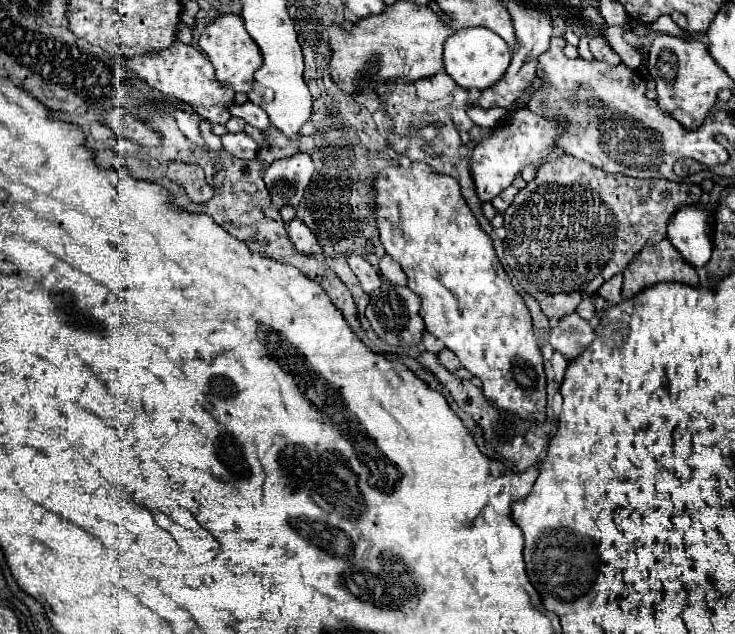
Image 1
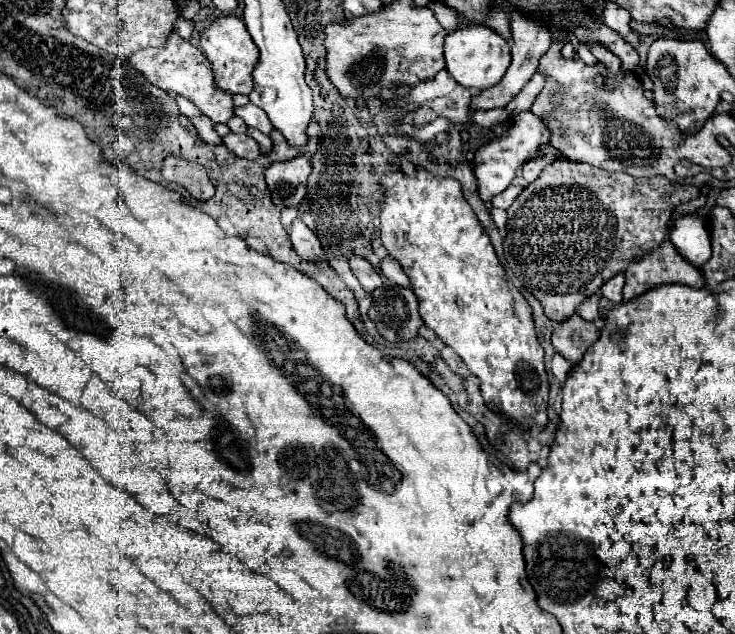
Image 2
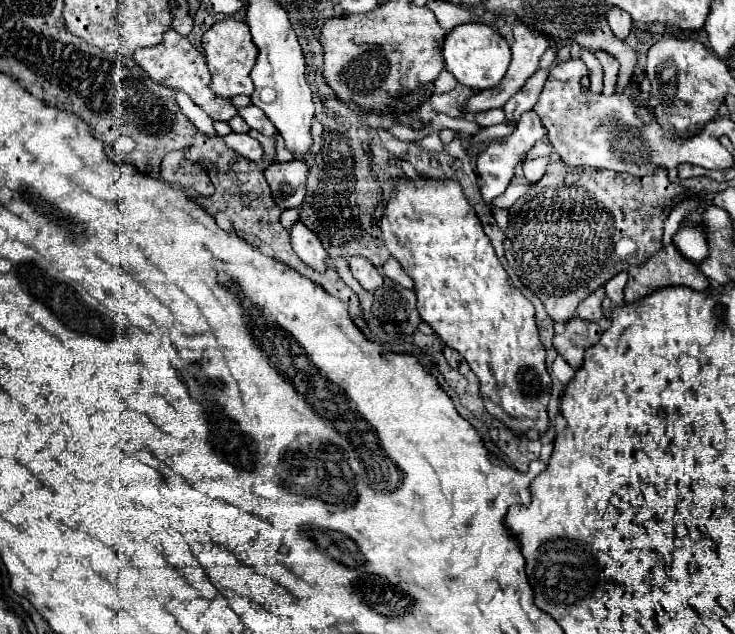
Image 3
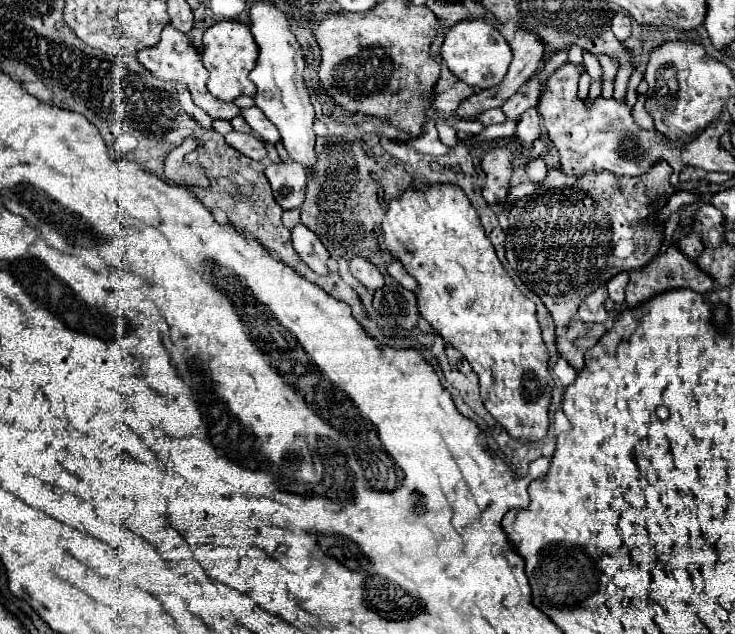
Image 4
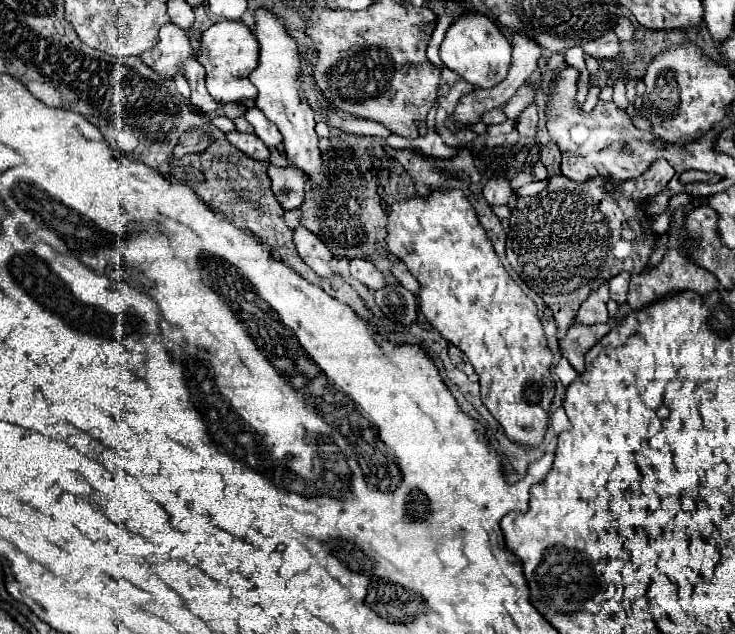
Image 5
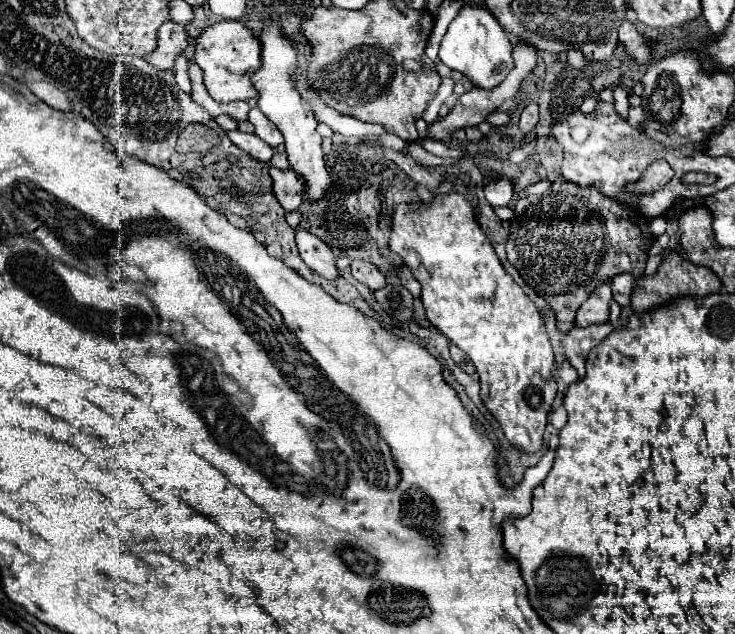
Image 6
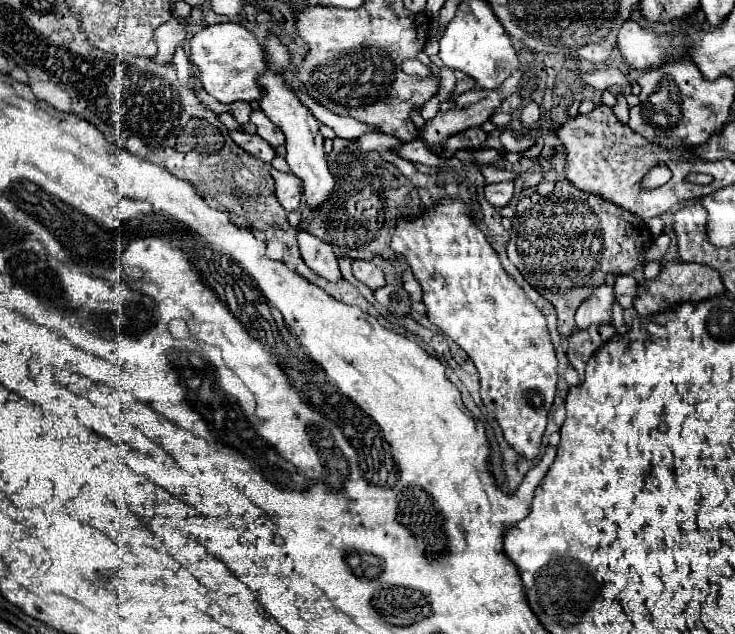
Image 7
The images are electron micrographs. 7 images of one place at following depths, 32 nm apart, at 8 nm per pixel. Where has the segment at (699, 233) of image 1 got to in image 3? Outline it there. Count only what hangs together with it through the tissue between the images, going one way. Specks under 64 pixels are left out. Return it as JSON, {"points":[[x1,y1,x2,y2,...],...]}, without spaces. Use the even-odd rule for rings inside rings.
{"points":[[696,224,682,226,674,236,674,244,690,262,696,264,700,264,708,254,708,242]]}

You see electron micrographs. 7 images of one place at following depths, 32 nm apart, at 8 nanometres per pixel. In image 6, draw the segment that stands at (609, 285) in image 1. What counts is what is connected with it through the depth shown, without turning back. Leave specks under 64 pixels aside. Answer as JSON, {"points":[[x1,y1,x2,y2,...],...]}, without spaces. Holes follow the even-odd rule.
{"points":[[630,274,614,276,614,280,612,280,612,294,614,294,614,300,620,306,630,306,632,290,634,290,634,278]]}

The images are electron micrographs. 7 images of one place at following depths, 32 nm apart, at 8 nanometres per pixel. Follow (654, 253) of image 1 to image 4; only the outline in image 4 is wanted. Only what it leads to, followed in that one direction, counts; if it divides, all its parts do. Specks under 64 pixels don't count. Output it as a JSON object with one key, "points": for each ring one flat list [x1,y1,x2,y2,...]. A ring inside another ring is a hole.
{"points":[[668,246,668,250,654,262,650,262,648,266,644,266,638,272,630,272,630,282,626,288,626,304,630,308,636,308,638,304,658,296,660,292,668,292,668,290,678,290,678,288,692,288,696,292,710,292,714,290,714,278,708,276,704,270,698,268,698,264,690,258,686,258,686,254,674,246]]}

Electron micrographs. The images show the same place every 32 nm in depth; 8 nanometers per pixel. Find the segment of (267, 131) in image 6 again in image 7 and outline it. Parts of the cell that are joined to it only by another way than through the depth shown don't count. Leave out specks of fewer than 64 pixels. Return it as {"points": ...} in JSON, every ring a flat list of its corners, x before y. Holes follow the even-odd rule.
{"points":[[254,110,252,112,252,116,250,116,250,122,254,122,256,126,258,126,258,136,262,136,272,148,278,148,278,146,284,146,284,134,282,134,282,130,278,130,264,114,262,114,262,110]]}

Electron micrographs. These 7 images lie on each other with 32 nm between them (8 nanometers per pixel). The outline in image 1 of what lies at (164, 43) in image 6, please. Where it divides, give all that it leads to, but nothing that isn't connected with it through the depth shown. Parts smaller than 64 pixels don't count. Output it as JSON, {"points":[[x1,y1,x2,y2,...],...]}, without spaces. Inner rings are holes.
{"points":[[174,36,174,46,170,46,170,50,154,50,146,54,136,54,134,58,126,60,126,66,132,68,152,88,176,100,184,100,192,104,200,116,208,118,214,124,226,124,232,116,230,106,234,104,234,92,218,84,214,76,214,66,200,50,180,42,176,36]]}

